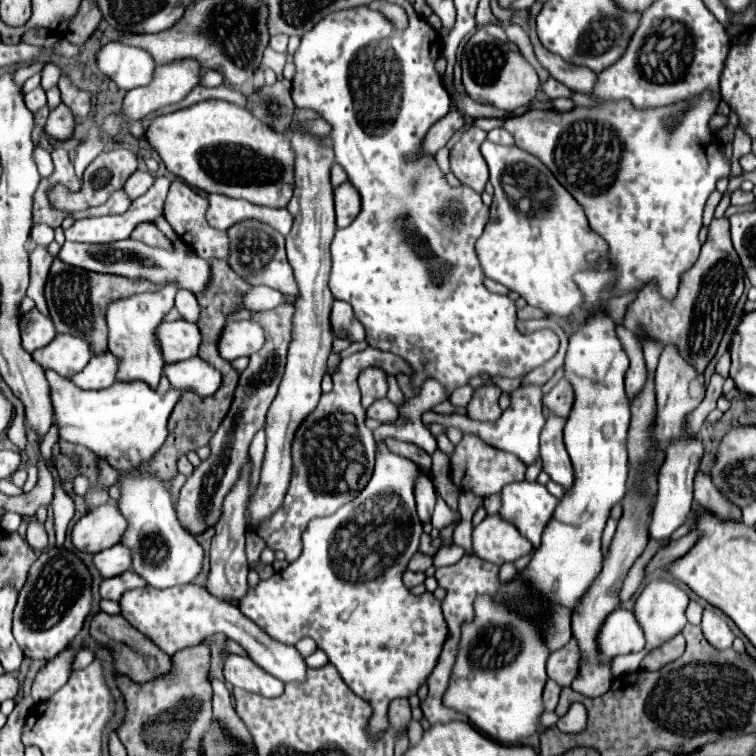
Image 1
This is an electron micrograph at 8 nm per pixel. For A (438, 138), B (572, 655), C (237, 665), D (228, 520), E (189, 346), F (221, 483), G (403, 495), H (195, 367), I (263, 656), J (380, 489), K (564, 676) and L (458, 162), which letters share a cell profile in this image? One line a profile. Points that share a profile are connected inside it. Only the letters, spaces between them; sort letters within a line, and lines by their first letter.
A
B K
C
D
E
F
G J
H
I
L

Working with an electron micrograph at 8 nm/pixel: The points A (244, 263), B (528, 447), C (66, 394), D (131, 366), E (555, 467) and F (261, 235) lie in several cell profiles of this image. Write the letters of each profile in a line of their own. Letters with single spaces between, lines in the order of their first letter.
A F
B
C
D
E

